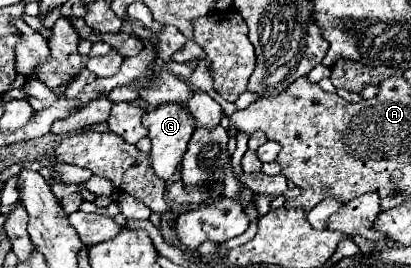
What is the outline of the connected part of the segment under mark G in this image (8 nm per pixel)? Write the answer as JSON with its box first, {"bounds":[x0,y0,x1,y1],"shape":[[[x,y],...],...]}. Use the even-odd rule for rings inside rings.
{"bounds":[143,103,195,181],"shape":[[[169,103],[169,105],[159,105],[159,107],[151,109],[151,111],[147,111],[145,117],[143,117],[143,125],[149,129],[149,139],[153,143],[153,149],[149,153],[151,169],[159,179],[167,181],[167,179],[173,177],[173,173],[177,171],[177,167],[181,163],[183,153],[187,151],[189,139],[191,139],[191,135],[195,131],[195,119],[187,113],[185,105]]]}

